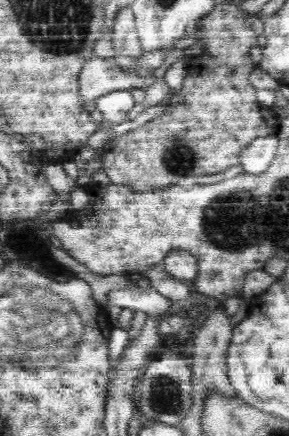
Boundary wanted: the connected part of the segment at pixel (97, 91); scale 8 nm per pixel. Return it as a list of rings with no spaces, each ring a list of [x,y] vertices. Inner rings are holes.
[[[91,57],[79,75],[79,93],[83,101],[95,101],[111,91],[130,92],[131,89],[138,89],[143,92],[153,83],[155,78],[126,73],[118,59]]]

